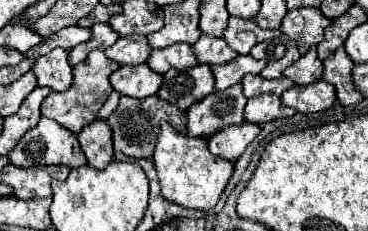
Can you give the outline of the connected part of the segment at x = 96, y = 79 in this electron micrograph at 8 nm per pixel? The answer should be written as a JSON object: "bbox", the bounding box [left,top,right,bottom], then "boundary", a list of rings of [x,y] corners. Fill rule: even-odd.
{"bbox":[42,50,118,134],"boundary":[[[92,50],[88,54],[88,58],[74,66],[74,80],[72,80],[72,86],[66,90],[66,92],[52,92],[44,98],[42,102],[42,116],[46,118],[52,118],[56,120],[58,124],[62,124],[64,128],[68,128],[70,132],[78,134],[86,124],[94,122],[100,106],[104,104],[104,100],[108,98],[108,94],[112,92],[112,86],[110,86],[110,74],[118,68],[118,64],[114,64],[110,58],[106,58],[106,54],[102,50]]]}

